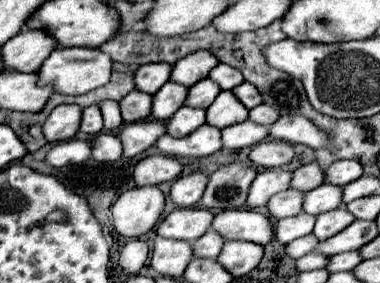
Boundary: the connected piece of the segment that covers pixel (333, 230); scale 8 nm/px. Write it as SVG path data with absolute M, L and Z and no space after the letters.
M337 208L337 210L331 210L331 212L319 214L319 216L317 216L317 222L315 222L313 234L315 234L319 240L331 238L331 236L335 236L337 232L341 232L343 228L347 228L353 220L355 220L355 216L353 216L347 208Z

